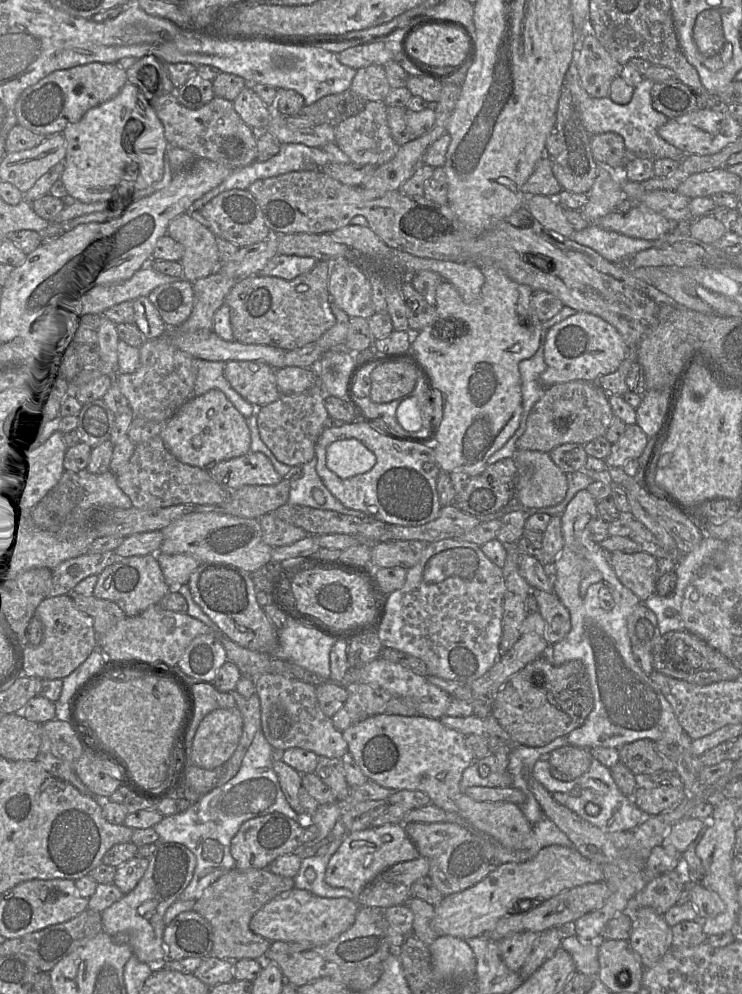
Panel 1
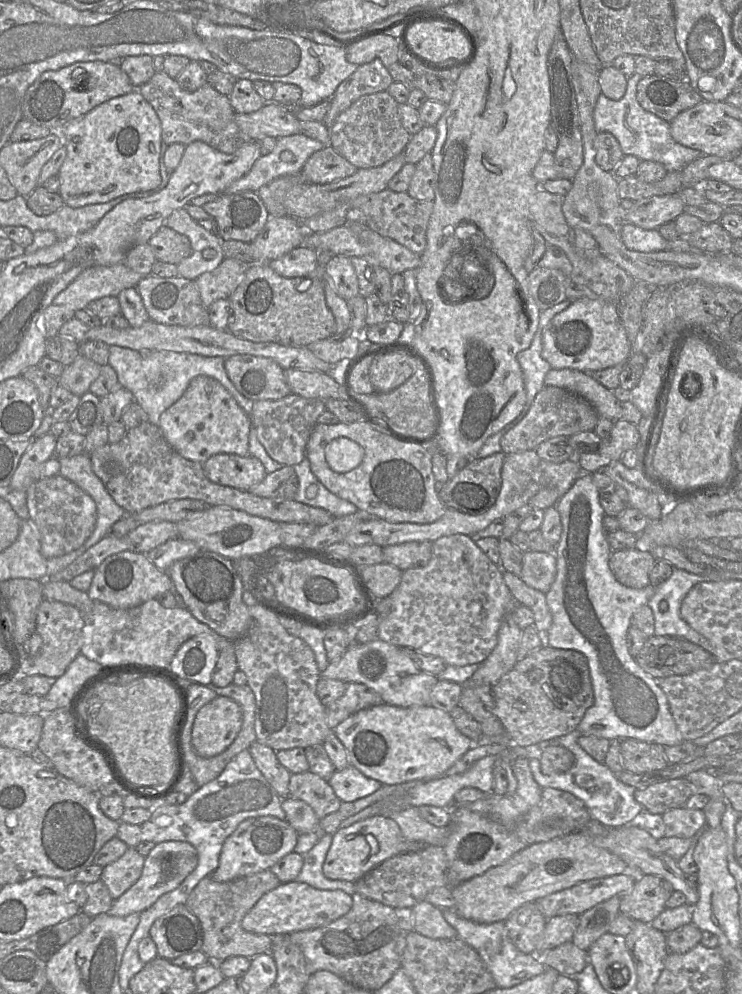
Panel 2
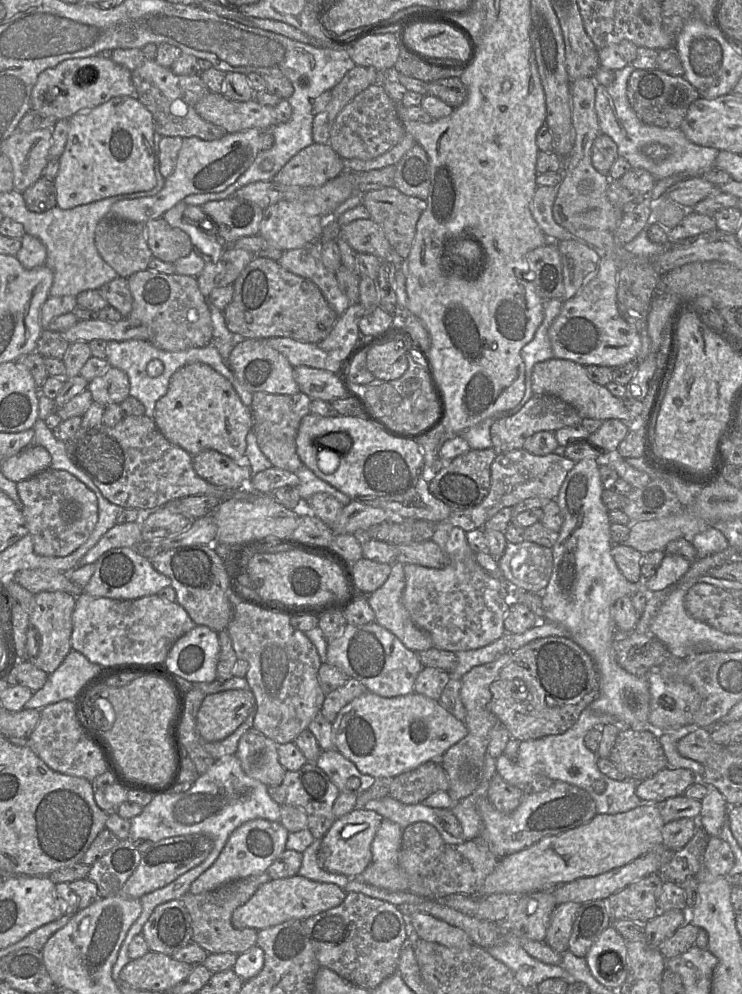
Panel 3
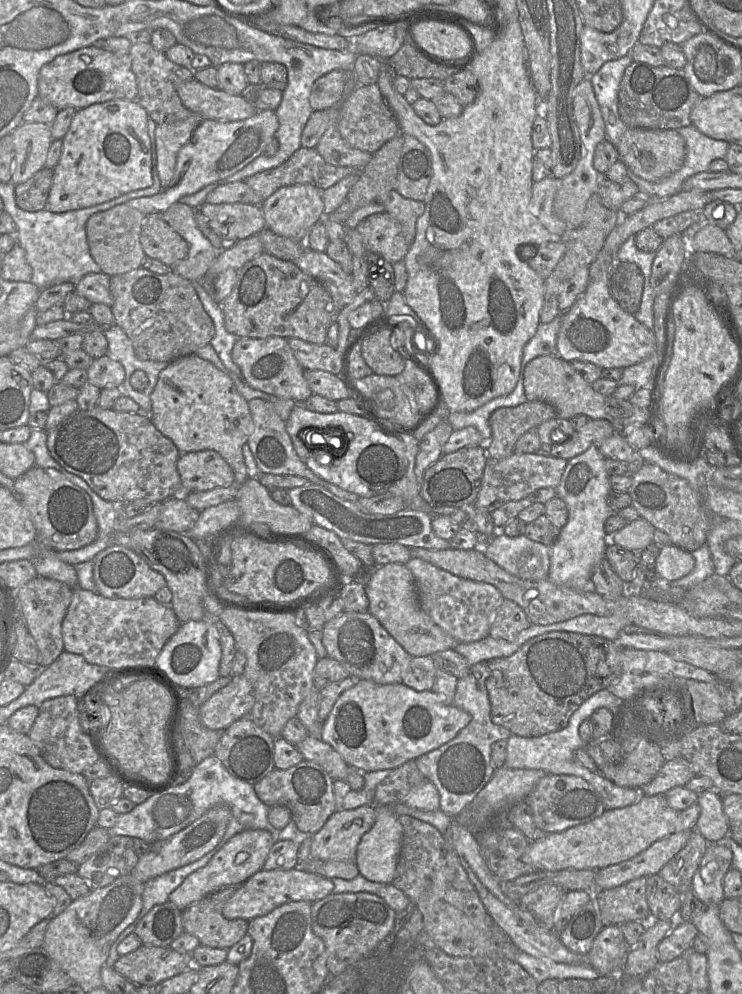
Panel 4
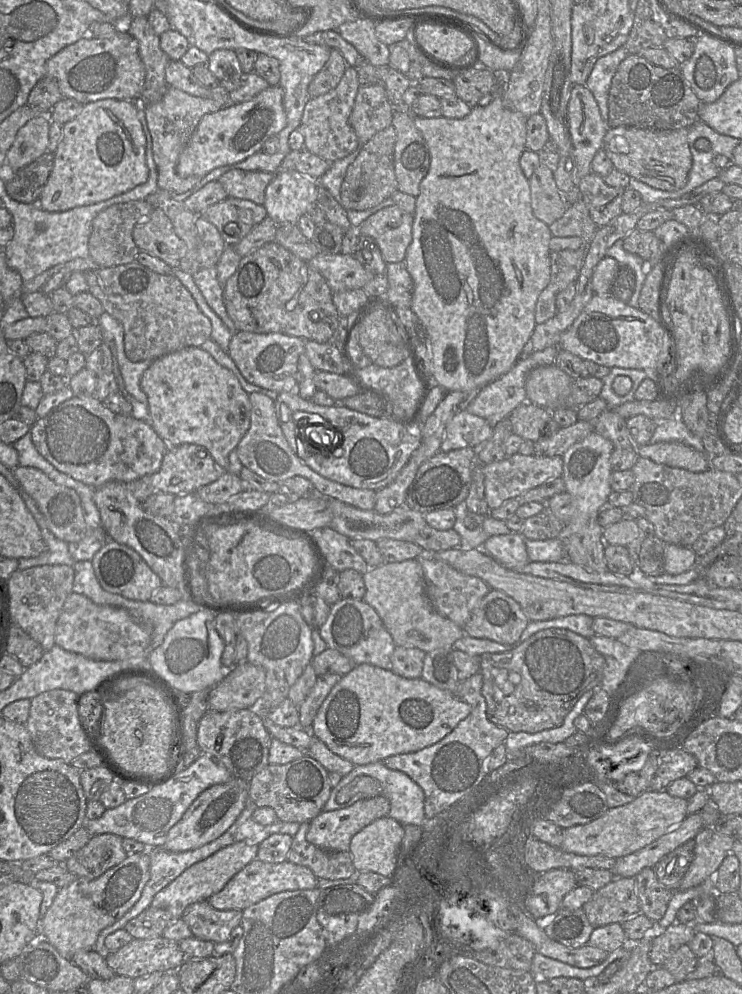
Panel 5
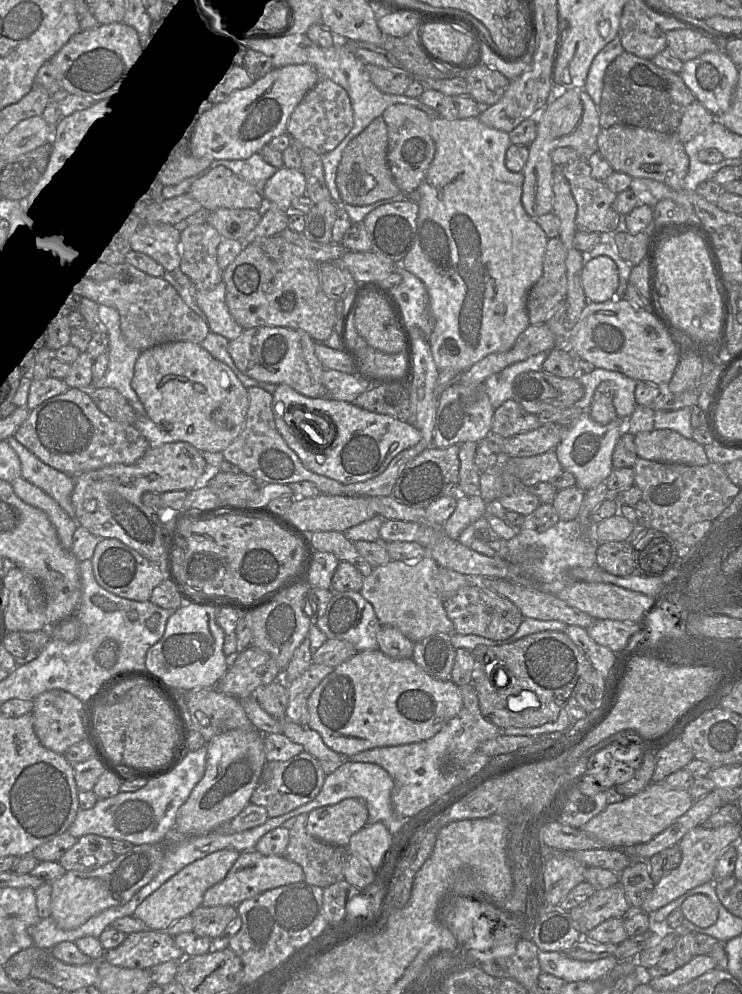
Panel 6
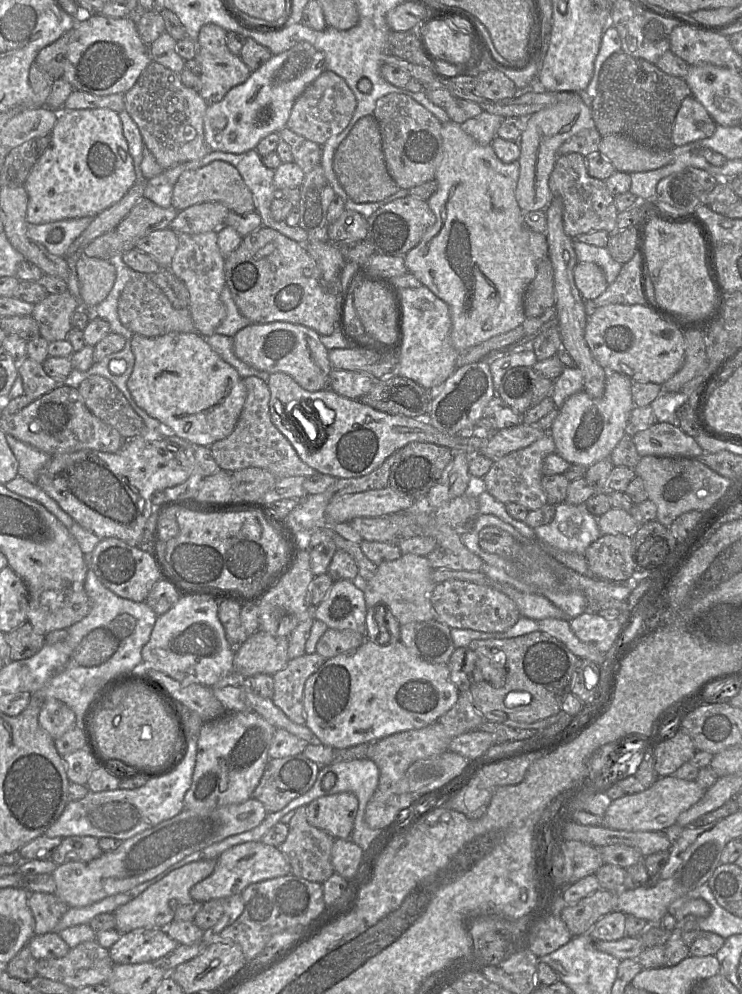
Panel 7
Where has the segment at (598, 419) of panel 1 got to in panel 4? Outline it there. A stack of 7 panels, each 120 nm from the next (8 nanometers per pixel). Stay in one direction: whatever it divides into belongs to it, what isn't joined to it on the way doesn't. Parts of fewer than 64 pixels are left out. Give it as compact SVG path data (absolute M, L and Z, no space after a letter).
M527 401L515 407L503 407L495 410L489 420L492 436L484 445L488 457L504 459L511 456L514 453L516 442L524 433L536 429L543 422L555 417L557 417L555 408L541 401Z

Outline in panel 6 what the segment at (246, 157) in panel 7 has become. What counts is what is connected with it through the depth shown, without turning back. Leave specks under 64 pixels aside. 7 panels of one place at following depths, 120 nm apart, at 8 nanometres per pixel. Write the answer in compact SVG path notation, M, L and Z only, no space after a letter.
M259 152L244 160L214 160L211 169L225 166L241 179L255 187L257 192L264 196L264 187L268 179L277 169L266 163Z

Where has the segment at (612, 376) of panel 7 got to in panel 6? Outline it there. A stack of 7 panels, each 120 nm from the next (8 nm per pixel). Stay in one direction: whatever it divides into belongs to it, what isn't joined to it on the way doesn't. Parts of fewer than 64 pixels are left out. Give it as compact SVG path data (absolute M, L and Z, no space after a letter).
M584 412L568 430L562 441L555 448L563 470L572 473L576 486L587 491L602 482L606 482L613 468L612 455L618 439L622 435L622 419L617 418L608 424L594 421L589 412Z

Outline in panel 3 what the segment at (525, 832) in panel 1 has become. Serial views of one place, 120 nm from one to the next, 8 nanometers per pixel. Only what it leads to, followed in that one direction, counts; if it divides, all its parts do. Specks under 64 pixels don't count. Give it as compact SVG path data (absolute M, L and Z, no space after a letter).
M367 691L344 706L332 723L336 750L354 763L362 774L375 779L394 778L430 760L440 763L443 754L467 733L466 724L450 714L439 701L415 692L386 698Z

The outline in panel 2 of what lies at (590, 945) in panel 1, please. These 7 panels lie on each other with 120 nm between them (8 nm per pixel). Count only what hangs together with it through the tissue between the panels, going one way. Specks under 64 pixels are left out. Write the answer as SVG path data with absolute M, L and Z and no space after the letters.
M572 941L536 954L547 968L556 970L559 975L580 973L588 963L588 952L578 948Z

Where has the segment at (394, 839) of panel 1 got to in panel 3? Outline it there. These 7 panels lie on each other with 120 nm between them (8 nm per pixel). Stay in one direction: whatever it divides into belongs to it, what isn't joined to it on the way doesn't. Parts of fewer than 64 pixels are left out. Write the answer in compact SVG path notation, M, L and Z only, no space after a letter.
M352 810L334 820L327 833L321 838L317 853L319 866L331 873L345 875L349 878L360 875L371 863L371 844L383 817L372 810Z

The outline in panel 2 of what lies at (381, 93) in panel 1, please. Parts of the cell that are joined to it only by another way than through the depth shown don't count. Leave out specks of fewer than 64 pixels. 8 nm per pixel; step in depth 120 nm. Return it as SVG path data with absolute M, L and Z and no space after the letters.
M379 60L359 65L354 73L337 87L330 99L330 107L323 123L330 127L334 120L360 97L387 91L392 82L387 68Z

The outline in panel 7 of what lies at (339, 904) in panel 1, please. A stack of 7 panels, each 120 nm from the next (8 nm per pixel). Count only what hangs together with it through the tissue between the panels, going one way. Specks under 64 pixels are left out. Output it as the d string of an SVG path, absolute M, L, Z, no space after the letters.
M261 841L245 842L222 852L210 876L195 884L190 895L194 901L207 902L218 898L228 898L241 894L250 884L290 874L291 867L283 853L274 846Z

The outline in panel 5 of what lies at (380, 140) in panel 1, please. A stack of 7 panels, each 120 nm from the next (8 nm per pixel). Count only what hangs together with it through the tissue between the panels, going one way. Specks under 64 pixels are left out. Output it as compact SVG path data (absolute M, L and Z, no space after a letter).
M383 85L359 86L349 124L359 143L365 144L376 133L392 125L393 106Z

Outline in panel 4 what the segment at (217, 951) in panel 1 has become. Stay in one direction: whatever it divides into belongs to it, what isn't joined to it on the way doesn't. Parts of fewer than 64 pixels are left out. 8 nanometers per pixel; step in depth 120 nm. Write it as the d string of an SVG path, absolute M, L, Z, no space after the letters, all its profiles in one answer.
M238 886L222 888L182 912L184 932L195 936L201 945L211 948L229 949L248 932L244 919L226 919L222 914L224 904Z

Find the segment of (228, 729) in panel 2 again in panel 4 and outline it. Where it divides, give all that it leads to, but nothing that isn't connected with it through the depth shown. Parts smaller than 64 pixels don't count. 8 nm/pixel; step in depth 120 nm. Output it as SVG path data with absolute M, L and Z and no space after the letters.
M234 675L228 685L214 693L199 707L199 716L205 727L211 730L224 731L233 722L250 716L255 703L255 691L249 680L241 675Z

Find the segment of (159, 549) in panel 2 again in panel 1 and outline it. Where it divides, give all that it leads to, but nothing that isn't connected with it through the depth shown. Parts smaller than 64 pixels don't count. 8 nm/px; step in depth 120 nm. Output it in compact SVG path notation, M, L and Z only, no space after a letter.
M156 553L157 561L162 570L164 579L171 591L177 591L188 583L191 573L200 564L195 558L186 554Z

